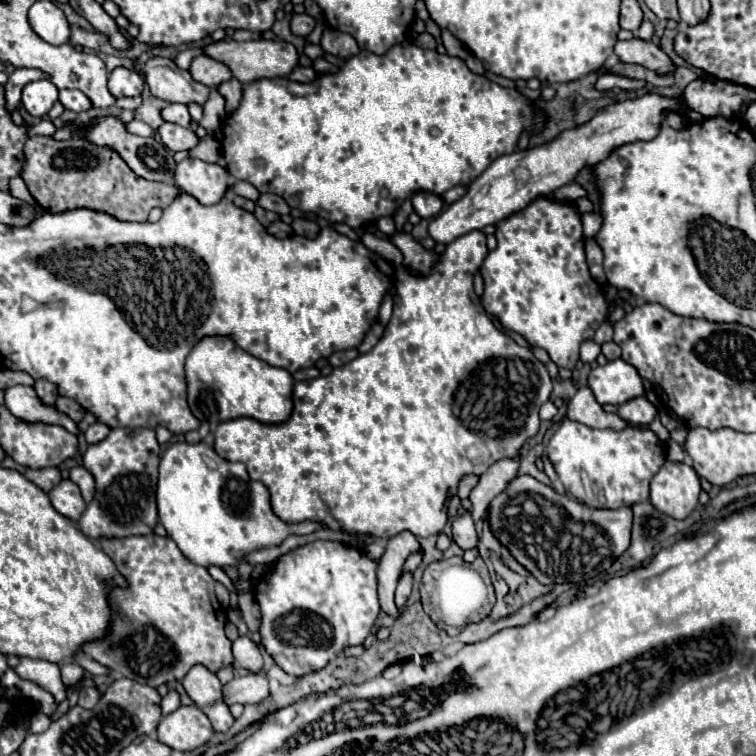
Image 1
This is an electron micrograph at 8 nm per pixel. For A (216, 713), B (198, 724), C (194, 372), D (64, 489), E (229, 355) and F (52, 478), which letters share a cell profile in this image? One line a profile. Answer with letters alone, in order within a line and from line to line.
A
B
C E
D
F

